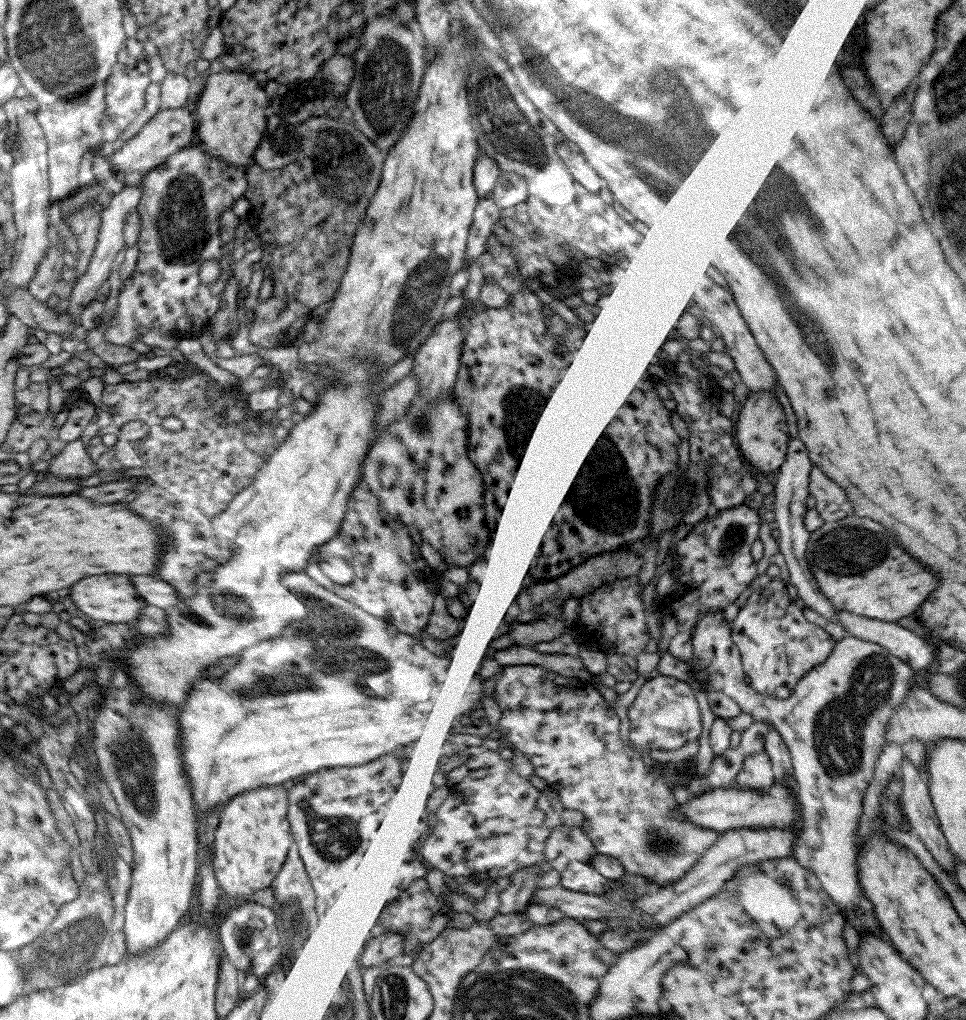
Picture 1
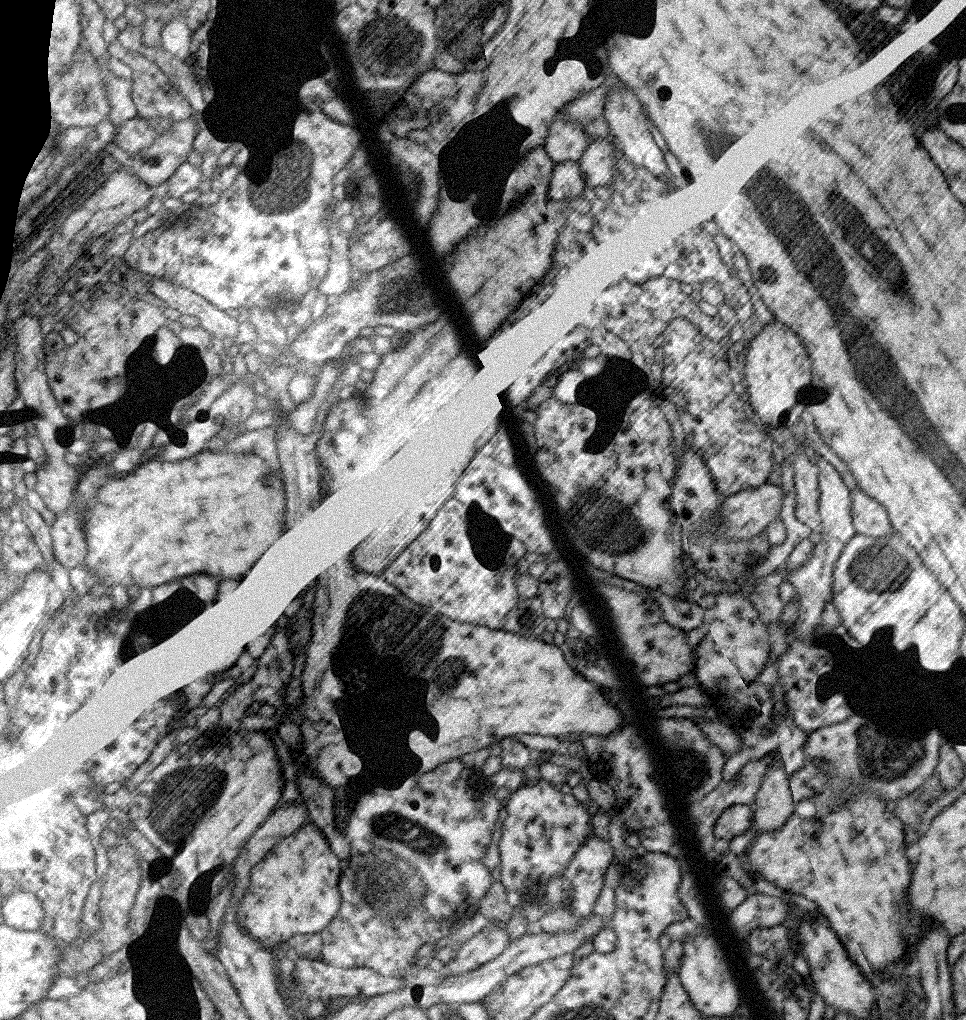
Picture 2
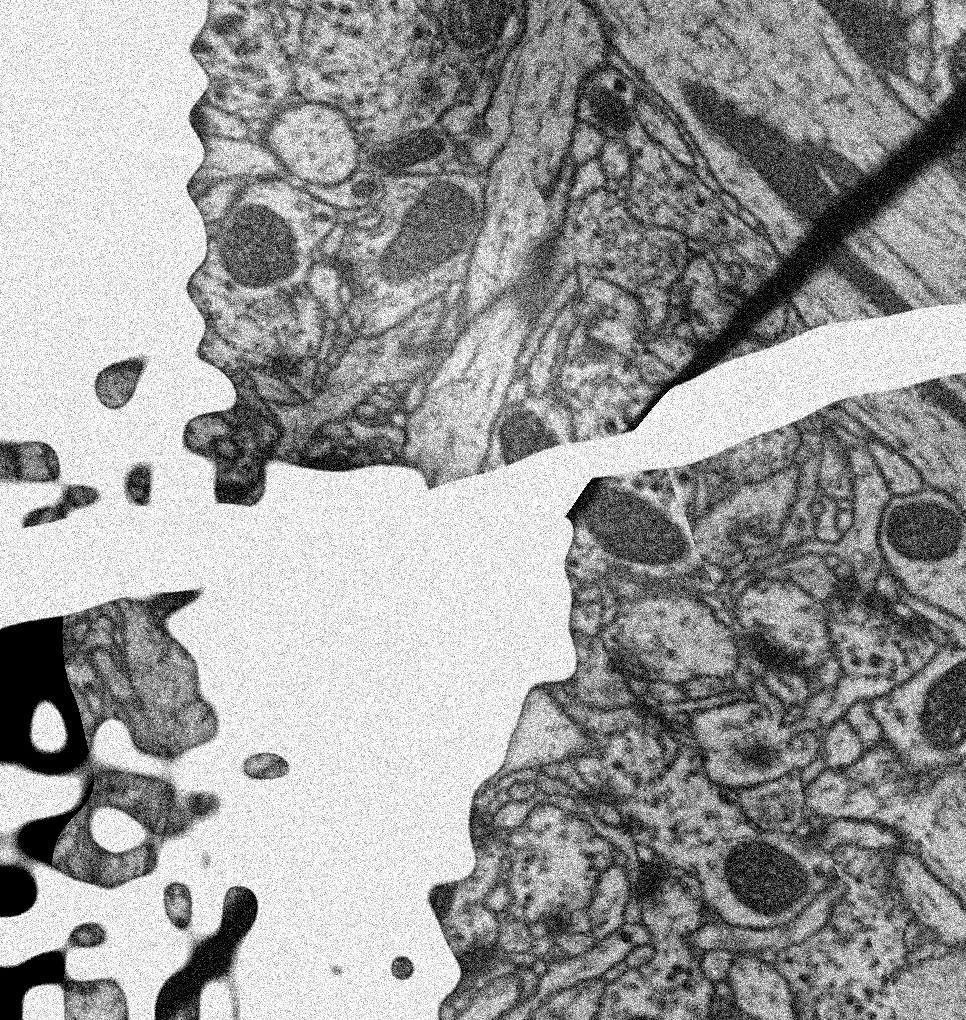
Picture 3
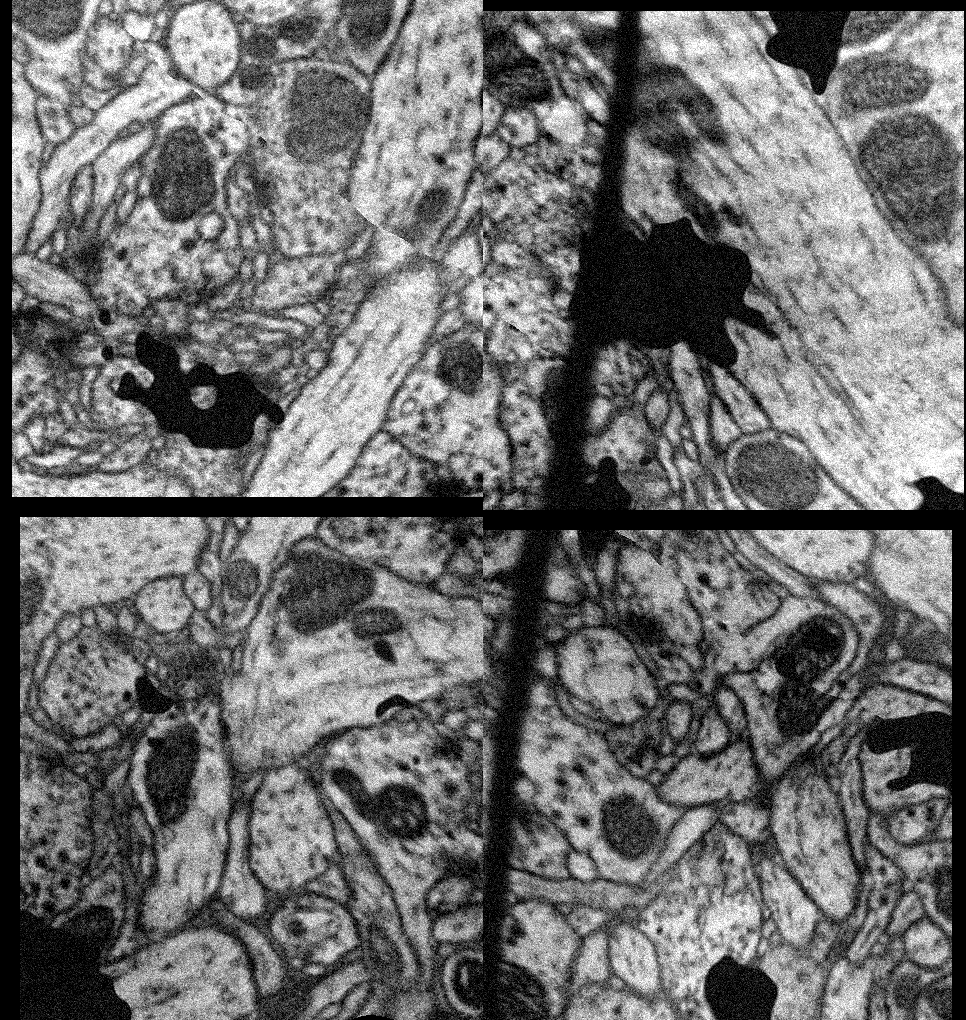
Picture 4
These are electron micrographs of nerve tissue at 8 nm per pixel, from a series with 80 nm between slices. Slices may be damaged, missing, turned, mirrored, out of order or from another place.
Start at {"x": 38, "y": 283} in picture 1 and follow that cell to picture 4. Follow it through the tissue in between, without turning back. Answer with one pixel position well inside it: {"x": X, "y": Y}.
{"x": 161, "y": 85}

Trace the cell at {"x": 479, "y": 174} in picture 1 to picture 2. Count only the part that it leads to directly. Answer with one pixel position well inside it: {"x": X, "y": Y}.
{"x": 566, "y": 140}

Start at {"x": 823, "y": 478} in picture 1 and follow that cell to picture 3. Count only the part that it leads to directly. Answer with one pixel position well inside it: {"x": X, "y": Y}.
{"x": 902, "y": 477}

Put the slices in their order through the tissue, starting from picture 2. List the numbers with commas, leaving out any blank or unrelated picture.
2, 3, 4, 1

